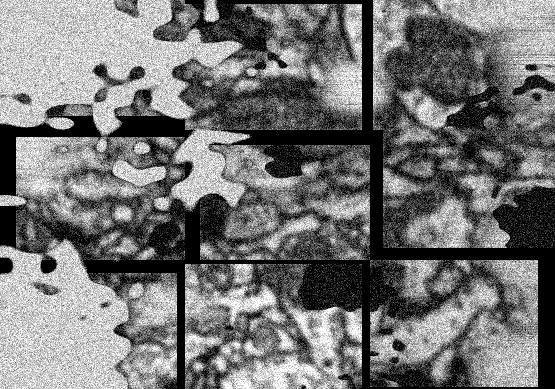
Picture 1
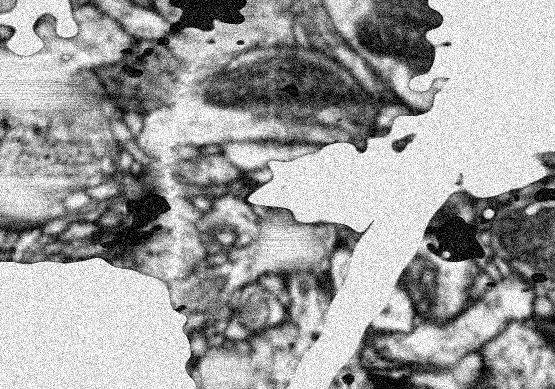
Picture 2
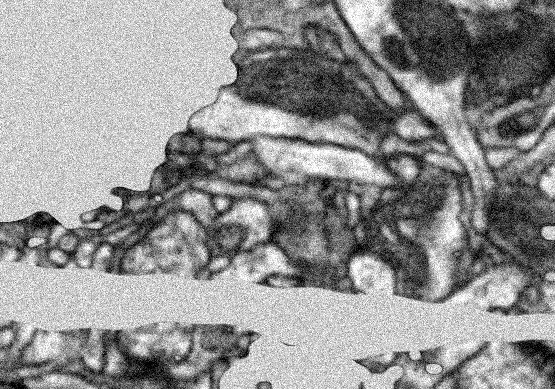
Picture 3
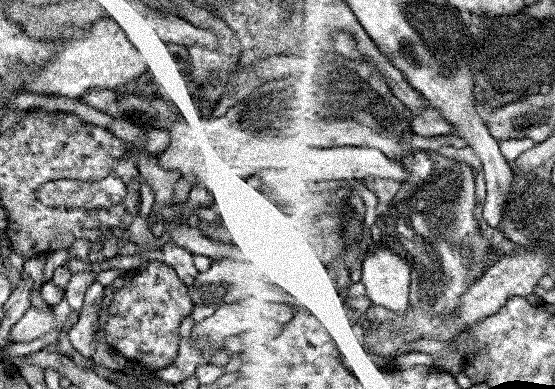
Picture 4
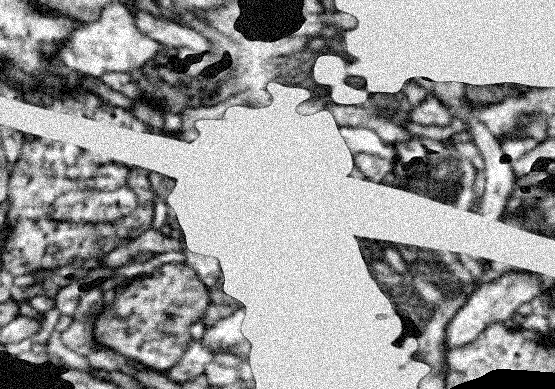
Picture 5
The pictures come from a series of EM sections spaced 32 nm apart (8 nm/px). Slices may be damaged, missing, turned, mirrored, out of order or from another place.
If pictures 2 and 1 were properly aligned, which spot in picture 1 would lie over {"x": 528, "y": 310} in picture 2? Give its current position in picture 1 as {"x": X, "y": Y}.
{"x": 497, "y": 299}

